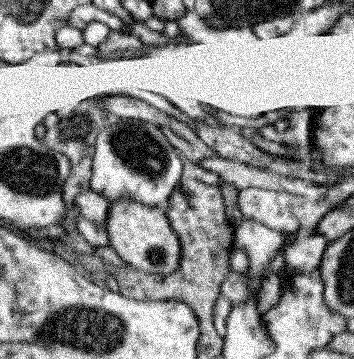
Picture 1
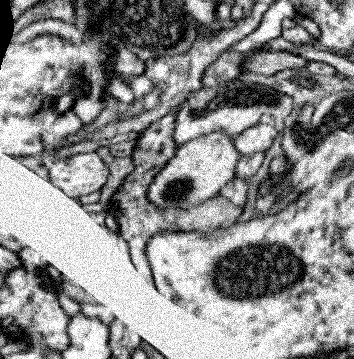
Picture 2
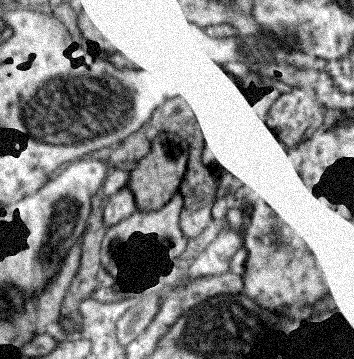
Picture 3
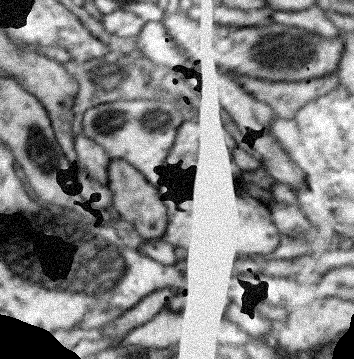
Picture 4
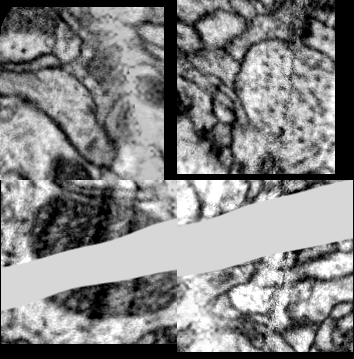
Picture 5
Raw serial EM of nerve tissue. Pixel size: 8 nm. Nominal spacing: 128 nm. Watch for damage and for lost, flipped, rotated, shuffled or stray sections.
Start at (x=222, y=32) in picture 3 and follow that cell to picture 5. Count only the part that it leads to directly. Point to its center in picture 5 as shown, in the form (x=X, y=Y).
(x=223, y=309)

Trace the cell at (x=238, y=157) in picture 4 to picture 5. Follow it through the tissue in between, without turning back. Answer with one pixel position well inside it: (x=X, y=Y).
(x=226, y=116)

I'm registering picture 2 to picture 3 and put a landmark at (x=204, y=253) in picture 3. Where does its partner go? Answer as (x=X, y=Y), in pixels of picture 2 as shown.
(x=158, y=98)

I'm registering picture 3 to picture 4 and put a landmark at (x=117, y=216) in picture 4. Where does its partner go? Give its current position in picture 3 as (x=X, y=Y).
(x=146, y=152)

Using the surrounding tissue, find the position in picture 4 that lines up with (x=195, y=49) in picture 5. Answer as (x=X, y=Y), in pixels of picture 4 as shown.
(x=238, y=92)

